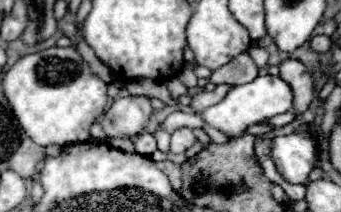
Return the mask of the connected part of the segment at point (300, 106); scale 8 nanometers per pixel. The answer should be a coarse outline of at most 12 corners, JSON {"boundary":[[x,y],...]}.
{"boundary":[[298,60],[280,64],[280,78],[292,88],[292,112],[312,102],[312,76]]}

